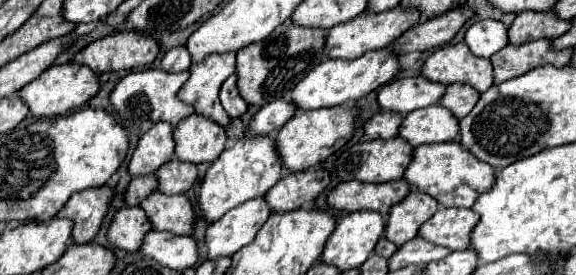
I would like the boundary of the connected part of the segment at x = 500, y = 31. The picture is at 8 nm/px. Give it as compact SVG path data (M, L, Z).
M495 19L477 21L469 27L465 35L465 43L477 57L491 57L493 53L509 45L507 27Z

